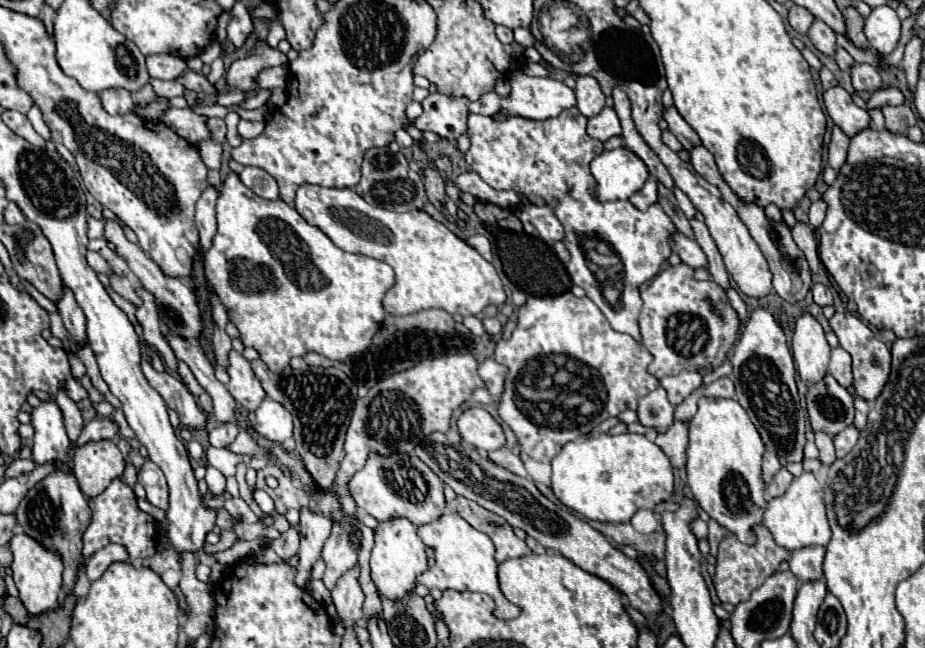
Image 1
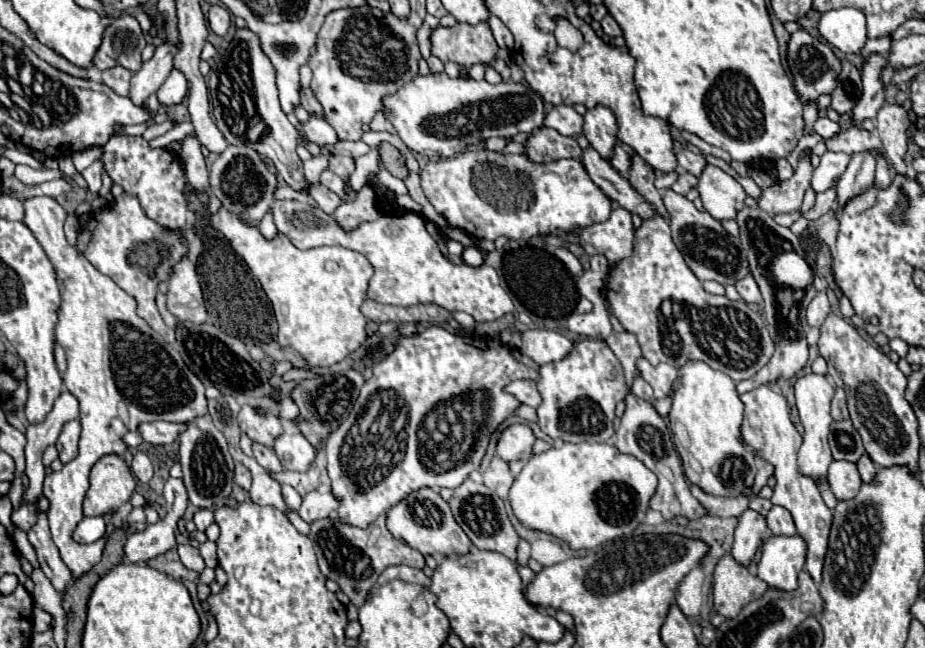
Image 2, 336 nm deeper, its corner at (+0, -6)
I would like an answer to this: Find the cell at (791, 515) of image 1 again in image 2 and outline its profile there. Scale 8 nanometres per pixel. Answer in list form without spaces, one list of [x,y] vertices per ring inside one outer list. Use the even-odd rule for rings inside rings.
[[[795,533],[791,537],[787,537],[787,535],[771,535],[769,539],[765,539],[761,551],[763,551],[763,555],[761,555],[761,561],[757,565],[757,577],[767,581],[767,585],[775,587],[775,589],[783,589],[783,591],[795,589],[797,587],[797,573],[803,569],[805,557],[807,557],[805,539],[799,533]]]

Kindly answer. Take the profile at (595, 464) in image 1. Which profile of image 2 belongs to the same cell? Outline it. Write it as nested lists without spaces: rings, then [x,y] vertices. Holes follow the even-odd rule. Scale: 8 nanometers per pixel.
[[[563,443],[561,447],[551,447],[541,455],[533,455],[515,479],[509,501],[517,519],[543,533],[555,535],[567,541],[573,549],[593,549],[605,541],[629,535],[639,523],[643,523],[649,509],[649,501],[655,493],[657,477],[633,455],[621,453],[609,443]]]

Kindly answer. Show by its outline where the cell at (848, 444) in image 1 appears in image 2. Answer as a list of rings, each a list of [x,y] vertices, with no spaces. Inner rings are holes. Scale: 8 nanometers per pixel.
[[[833,461],[829,465],[827,473],[829,485],[837,499],[851,499],[859,491],[859,485],[863,483],[857,471],[857,465],[851,461]]]

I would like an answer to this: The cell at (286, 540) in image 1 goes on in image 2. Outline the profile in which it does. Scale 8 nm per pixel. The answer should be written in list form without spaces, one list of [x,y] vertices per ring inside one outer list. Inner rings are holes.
[[[311,491],[303,497],[299,515],[305,523],[313,523],[317,519],[327,519],[335,515],[339,501],[335,501],[335,497],[331,493],[319,493],[319,491]]]

